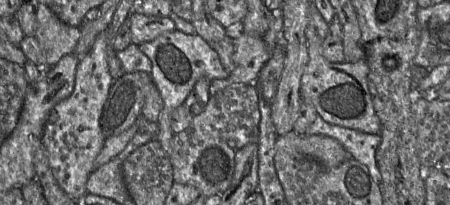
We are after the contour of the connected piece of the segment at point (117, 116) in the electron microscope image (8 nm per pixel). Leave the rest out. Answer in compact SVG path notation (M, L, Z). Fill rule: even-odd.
M145 72L124 73L113 80L101 115L105 138L117 136L137 122L152 86L152 78Z

